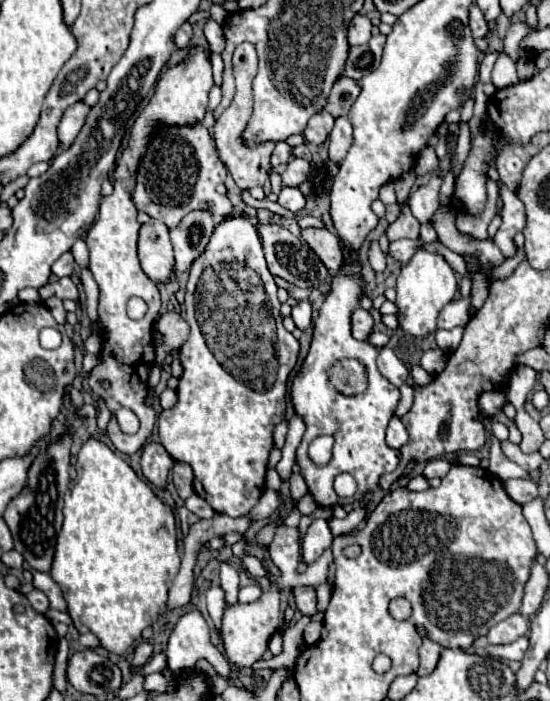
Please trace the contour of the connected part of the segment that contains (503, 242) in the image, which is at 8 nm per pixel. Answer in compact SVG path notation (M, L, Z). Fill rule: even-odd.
M500 184L500 196L502 196L502 202L504 202L504 208L500 212L502 226L494 236L494 244L504 254L508 254L512 258L516 254L516 246L514 246L512 238L514 238L516 232L524 230L524 226L526 226L526 210L524 210L522 200L518 200L518 196L514 192L510 192L504 184Z

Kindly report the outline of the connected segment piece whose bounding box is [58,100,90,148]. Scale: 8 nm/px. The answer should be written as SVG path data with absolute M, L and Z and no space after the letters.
M80 100L62 114L60 124L58 124L58 138L64 148L70 148L70 144L76 140L78 132L82 130L82 126L86 122L88 112L90 112L90 108Z

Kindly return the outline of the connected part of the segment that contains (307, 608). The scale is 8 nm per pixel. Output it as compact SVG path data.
M294 588L296 606L304 616L314 616L318 612L316 608L316 590L314 588Z

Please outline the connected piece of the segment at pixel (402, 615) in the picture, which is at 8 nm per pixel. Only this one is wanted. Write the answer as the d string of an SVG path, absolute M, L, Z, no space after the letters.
M405 598L393 599L389 604L389 612L396 620L407 620L411 611L411 605Z

